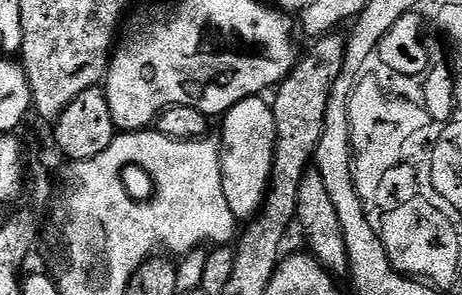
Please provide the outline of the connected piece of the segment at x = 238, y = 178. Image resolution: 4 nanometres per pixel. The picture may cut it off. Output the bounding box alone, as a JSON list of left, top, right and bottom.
[218,96,276,223]

